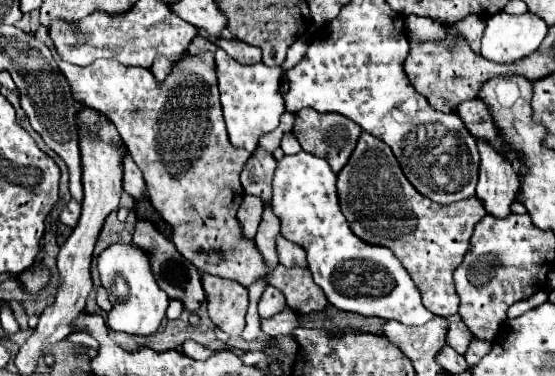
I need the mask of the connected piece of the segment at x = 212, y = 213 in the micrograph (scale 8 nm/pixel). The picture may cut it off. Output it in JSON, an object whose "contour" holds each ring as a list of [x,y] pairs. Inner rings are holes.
{"contour":[[[39,27],[35,35],[51,49],[73,89],[73,97],[105,113],[115,123],[131,159],[143,171],[151,205],[171,225],[173,243],[185,259],[201,273],[233,279],[243,287],[249,287],[251,281],[267,279],[285,295],[287,307],[299,315],[327,307],[325,293],[305,267],[277,265],[277,269],[265,269],[265,259],[261,259],[255,241],[245,239],[241,233],[237,209],[245,191],[241,189],[239,173],[251,153],[237,149],[227,137],[213,53],[183,57],[173,67],[173,73],[163,83],[157,83],[149,69],[125,67],[113,59],[97,59],[89,67],[65,63],[55,53],[45,27]],[[209,249],[221,249],[227,261],[209,265]]]}

